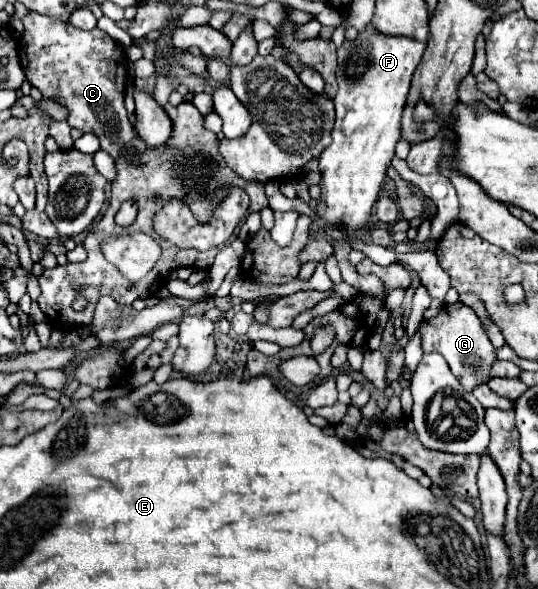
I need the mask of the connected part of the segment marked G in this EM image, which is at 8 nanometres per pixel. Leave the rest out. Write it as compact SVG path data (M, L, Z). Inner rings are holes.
M455 302L455 304L443 304L441 312L429 320L423 320L419 324L419 334L421 334L421 348L425 354L429 352L439 352L451 372L457 376L465 392L471 392L481 380L489 378L489 364L495 360L495 348L485 334L479 316L473 312L473 308Z

